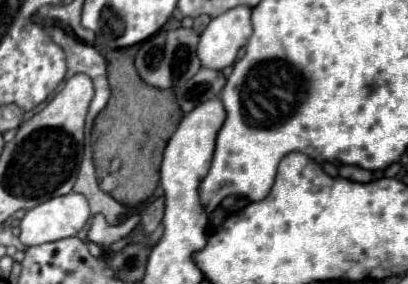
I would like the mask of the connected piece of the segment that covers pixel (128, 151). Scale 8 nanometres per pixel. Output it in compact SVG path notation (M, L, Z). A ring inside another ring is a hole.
M117 50L113 58L109 58L107 78L111 86L111 98L105 110L95 118L93 132L97 132L97 140L93 144L93 164L99 186L107 194L125 206L137 206L139 202L153 196L159 184L163 150L177 130L183 114L179 112L173 90L157 90L141 82L141 76L133 66L133 54L129 54L129 50Z

